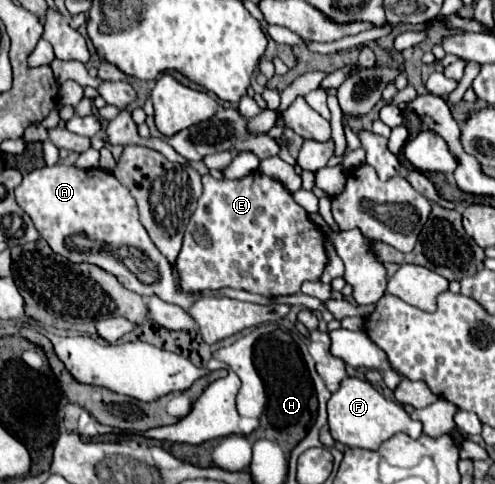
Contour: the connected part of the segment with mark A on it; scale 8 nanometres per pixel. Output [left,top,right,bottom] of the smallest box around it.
[16,163,194,309]

